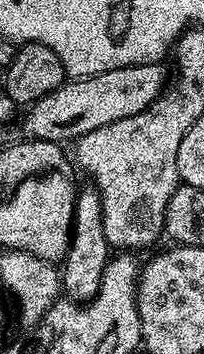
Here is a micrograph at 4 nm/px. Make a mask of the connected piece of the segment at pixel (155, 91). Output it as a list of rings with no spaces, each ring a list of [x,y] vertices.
[[[162,63],[134,64],[117,70],[105,70],[96,76],[68,79],[57,90],[53,90],[45,98],[26,109],[27,117],[23,120],[22,135],[29,140],[53,140],[56,142],[74,142],[79,137],[97,130],[101,126],[109,126],[113,122],[121,122],[121,118],[129,118],[133,114],[141,114],[168,87],[169,72],[163,69]]]

